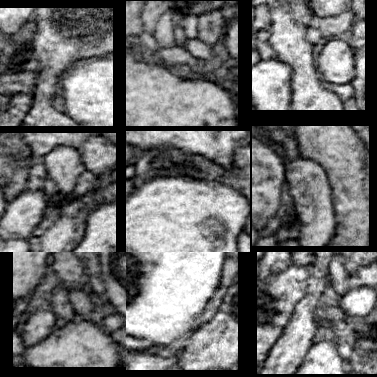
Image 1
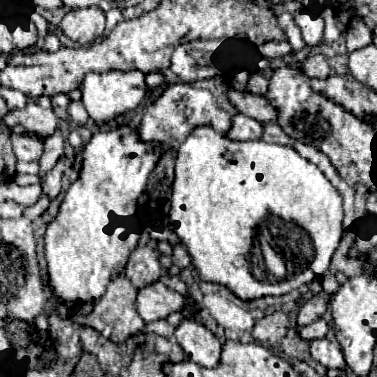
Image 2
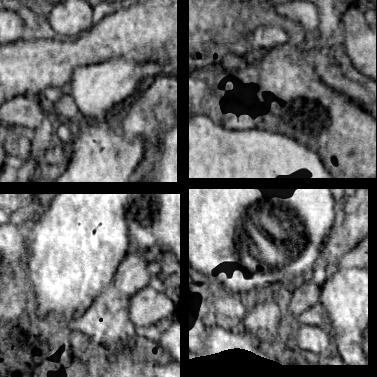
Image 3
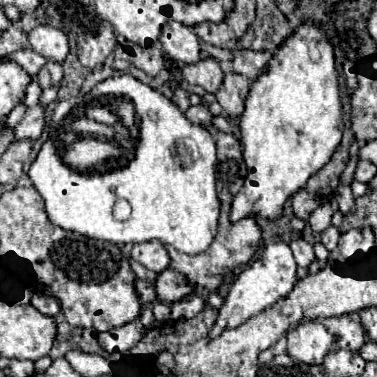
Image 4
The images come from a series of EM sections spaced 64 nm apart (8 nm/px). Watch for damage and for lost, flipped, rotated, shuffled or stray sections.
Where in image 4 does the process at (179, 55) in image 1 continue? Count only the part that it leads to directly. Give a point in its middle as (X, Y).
(304, 203)

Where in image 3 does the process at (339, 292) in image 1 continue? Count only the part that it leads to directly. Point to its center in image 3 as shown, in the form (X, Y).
(270, 38)

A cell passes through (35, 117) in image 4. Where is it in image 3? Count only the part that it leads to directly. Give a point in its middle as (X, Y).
(358, 226)

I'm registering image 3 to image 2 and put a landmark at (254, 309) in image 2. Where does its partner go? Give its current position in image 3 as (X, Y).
(245, 297)

